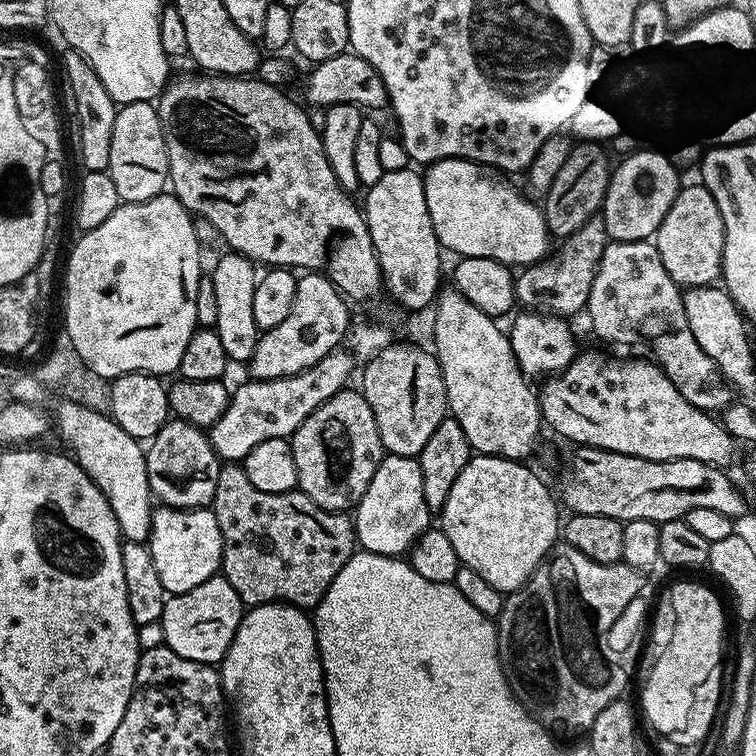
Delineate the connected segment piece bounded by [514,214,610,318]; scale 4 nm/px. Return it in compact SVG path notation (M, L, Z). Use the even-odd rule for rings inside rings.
M597 214L574 234L559 241L560 249L534 264L521 267L515 273L516 304L529 312L541 312L547 316L573 318L585 311L590 298L590 286L600 265L602 254L609 243L603 215Z

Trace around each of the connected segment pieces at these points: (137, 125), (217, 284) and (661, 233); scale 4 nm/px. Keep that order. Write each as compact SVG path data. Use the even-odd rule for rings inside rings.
M139 100L125 104L114 118L114 134L110 138L110 162L107 173L118 186L121 201L133 204L161 195L169 187L168 155L164 127L155 103Z
M225 251L225 256L210 269L214 282L214 295L218 301L218 318L215 330L225 348L229 361L247 362L254 354L254 346L260 341L260 327L254 322L254 290L258 279L257 265L238 252Z
M703 182L695 183L685 183L681 187L654 237L666 274L670 274L681 289L716 284L721 279L724 266L722 210L718 210L718 202L714 202L714 194L710 194L708 187Z

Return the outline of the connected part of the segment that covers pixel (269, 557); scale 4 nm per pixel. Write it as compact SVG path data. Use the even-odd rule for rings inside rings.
M228 462L221 467L220 473L218 474L218 490L214 490L214 498L212 499L210 507L214 515L218 518L218 530L222 530L222 542L224 543L222 575L225 580L230 582L230 586L234 586L240 603L245 606L283 602L305 610L315 609L321 598L326 594L330 582L338 574L338 570L342 570L342 566L346 566L346 562L358 548L356 543L356 529L353 521L349 519L347 515L339 512L327 512L322 506L318 506L313 502L305 492L299 490L279 492L278 494L270 494L269 492L258 490L250 482L250 478L246 478L243 467L236 462Z

